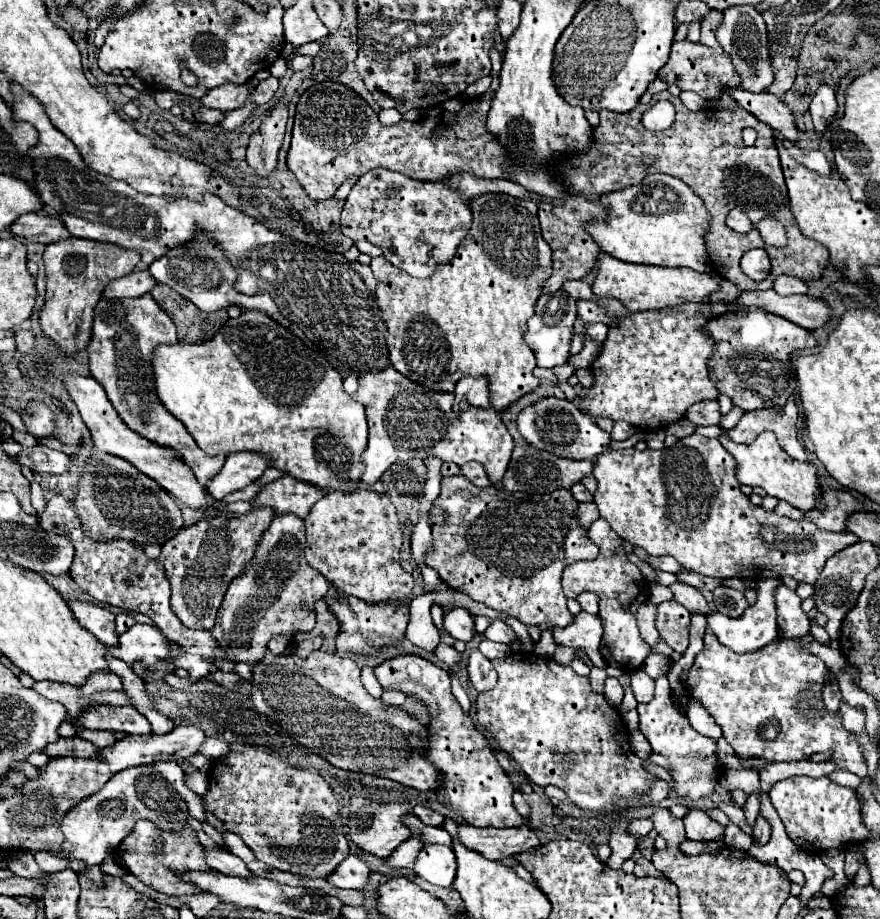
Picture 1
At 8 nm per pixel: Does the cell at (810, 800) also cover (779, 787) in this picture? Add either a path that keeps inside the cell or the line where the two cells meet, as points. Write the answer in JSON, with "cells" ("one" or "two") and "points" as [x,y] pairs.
{"cells":"one","points":[[783,787]]}

